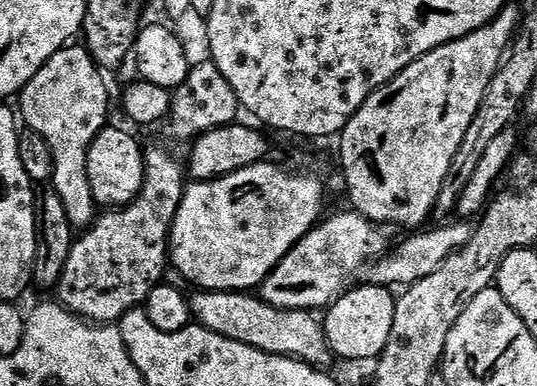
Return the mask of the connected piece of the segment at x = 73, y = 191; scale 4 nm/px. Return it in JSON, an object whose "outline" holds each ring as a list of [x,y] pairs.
{"outline":[[[71,44],[49,58],[44,68],[28,80],[20,95],[21,121],[50,142],[54,161],[52,185],[60,200],[64,200],[64,212],[68,212],[70,225],[75,228],[93,226],[100,213],[88,180],[88,152],[92,140],[106,129],[106,117],[110,114],[110,90],[102,74],[105,74],[103,67],[95,62],[85,45]]]}

